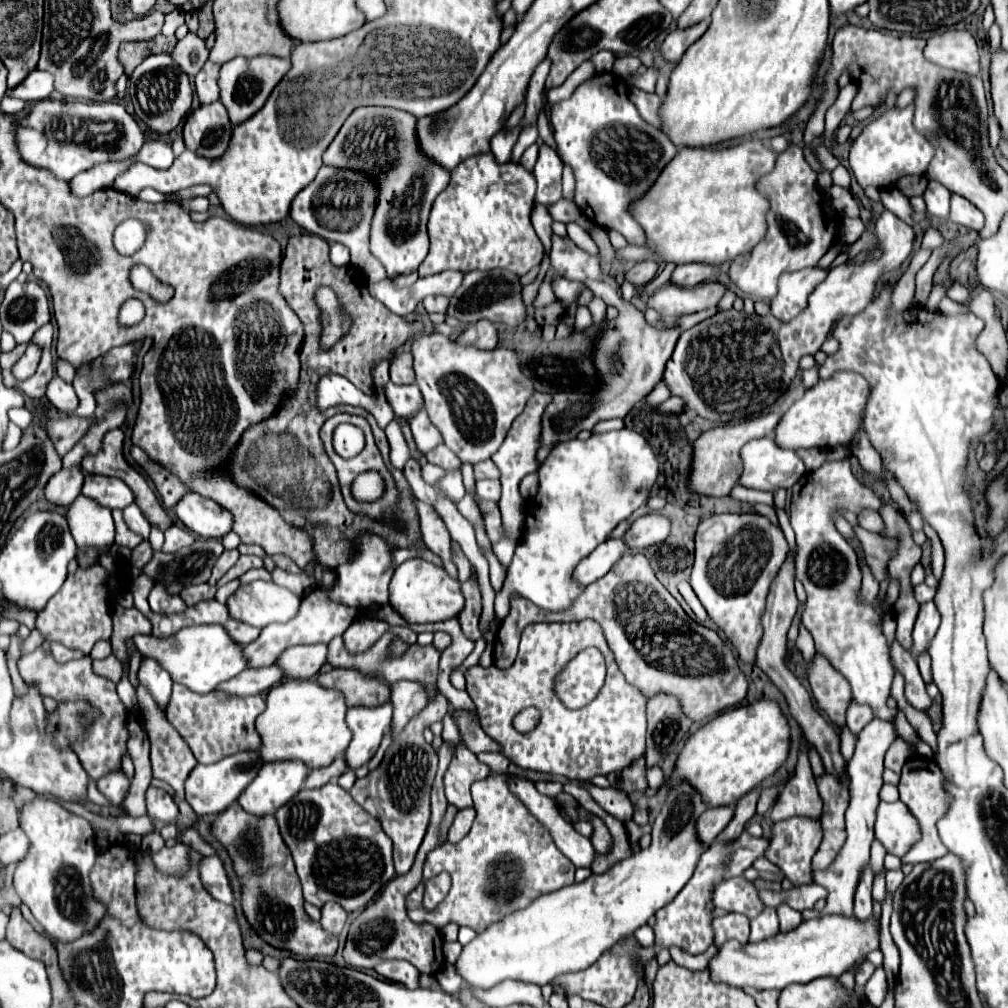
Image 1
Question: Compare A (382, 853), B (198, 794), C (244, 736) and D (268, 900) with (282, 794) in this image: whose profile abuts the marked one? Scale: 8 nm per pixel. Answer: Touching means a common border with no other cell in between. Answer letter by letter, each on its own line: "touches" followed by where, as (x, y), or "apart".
A: touches (288, 800)
B: touches (252, 781)
C: apart
D: touches (252, 812)

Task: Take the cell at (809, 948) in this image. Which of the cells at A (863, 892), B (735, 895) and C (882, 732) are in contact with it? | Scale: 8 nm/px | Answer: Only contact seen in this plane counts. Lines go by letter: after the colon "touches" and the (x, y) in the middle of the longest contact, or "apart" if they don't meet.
A: touches (861, 918)
B: apart
C: touches (836, 913)

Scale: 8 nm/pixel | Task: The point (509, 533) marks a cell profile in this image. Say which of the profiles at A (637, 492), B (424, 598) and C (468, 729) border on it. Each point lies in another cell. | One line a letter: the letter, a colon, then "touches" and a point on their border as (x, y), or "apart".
A: touches (517, 545)
B: apart
C: apart

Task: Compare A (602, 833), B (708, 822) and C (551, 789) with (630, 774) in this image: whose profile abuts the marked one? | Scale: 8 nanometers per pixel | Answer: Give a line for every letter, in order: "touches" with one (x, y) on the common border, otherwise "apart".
A: apart
B: apart
C: apart

